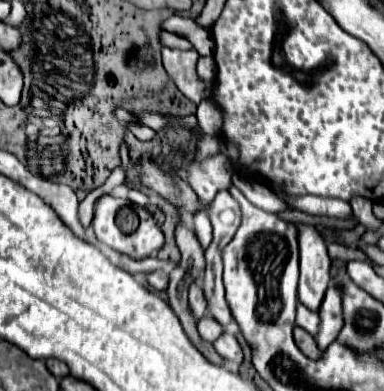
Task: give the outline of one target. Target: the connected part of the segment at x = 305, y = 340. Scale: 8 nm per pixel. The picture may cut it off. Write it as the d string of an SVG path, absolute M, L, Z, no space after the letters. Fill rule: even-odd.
M294 327L294 341L296 341L298 349L300 349L306 357L310 357L310 359L320 359L322 351L318 349L316 339L314 339L308 331L304 331L302 327Z

